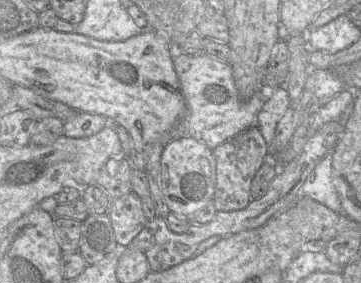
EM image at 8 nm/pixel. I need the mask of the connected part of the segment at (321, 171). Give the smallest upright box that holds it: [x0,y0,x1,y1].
[302,153,344,213]

